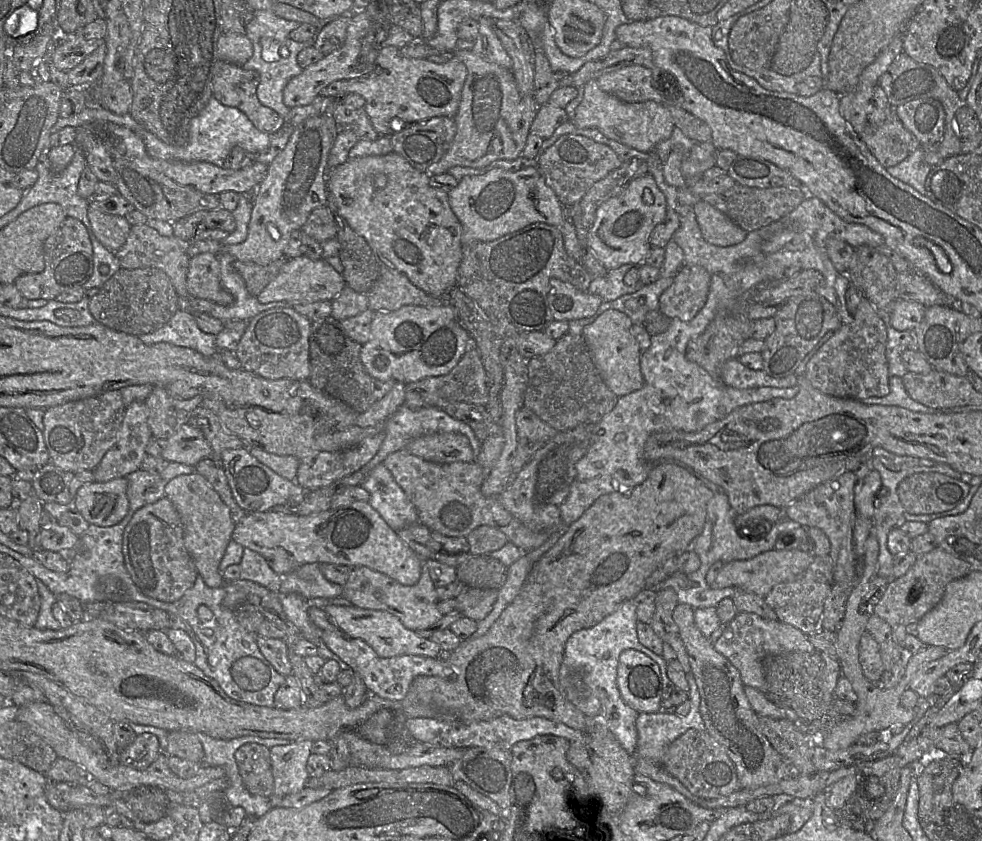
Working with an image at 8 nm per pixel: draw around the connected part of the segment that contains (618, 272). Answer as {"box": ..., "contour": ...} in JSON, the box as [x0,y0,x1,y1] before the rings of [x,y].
{"box":[588,265,643,302],"contour":[[[622,265],[619,268],[608,270],[607,273],[598,278],[593,278],[588,293],[599,296],[604,302],[614,301],[623,295],[632,294],[643,287],[638,281],[634,286],[625,285],[623,279],[625,274],[634,265]]]}

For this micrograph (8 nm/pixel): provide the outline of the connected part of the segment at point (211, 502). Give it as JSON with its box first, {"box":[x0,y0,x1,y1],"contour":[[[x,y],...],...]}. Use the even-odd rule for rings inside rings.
{"box":[165,471,236,588],"contour":[[[196,471],[170,480],[165,486],[165,496],[173,503],[181,516],[184,545],[195,563],[198,574],[211,588],[224,586],[226,582],[219,571],[219,565],[227,545],[232,540],[236,524],[230,509],[208,480]]]}

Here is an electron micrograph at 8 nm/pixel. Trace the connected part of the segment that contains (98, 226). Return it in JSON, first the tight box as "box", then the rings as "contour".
{"box":[88,206,131,252],"contour":[[[89,206],[88,218],[94,236],[105,248],[116,252],[124,245],[131,228],[125,216],[111,215]]]}

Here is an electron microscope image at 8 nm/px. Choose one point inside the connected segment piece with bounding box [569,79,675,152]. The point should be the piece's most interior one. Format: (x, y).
(640, 125)

